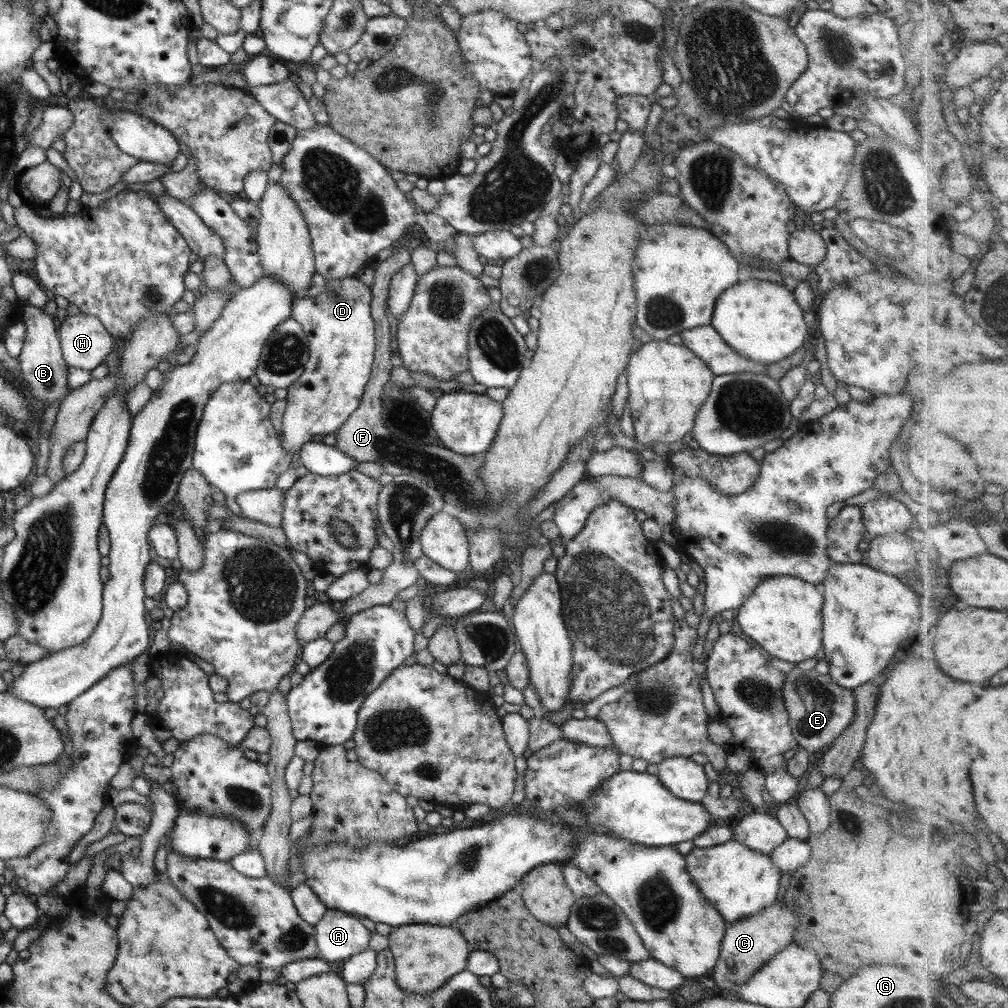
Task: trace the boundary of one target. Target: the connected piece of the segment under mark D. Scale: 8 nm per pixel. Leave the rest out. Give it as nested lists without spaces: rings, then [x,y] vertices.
[[[355,277],[326,281],[323,291],[315,296],[297,296],[291,303],[290,317],[301,325],[307,336],[309,356],[304,368],[286,390],[286,407],[282,417],[280,445],[287,456],[299,452],[301,445],[309,442],[317,434],[331,434],[347,420],[357,408],[365,384],[369,381],[374,359],[374,324],[370,315],[369,288]]]

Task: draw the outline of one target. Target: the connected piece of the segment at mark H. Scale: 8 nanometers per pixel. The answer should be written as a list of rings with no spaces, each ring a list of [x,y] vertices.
[[[78,313],[58,321],[60,350],[67,367],[93,370],[118,341],[111,336],[98,318]]]

